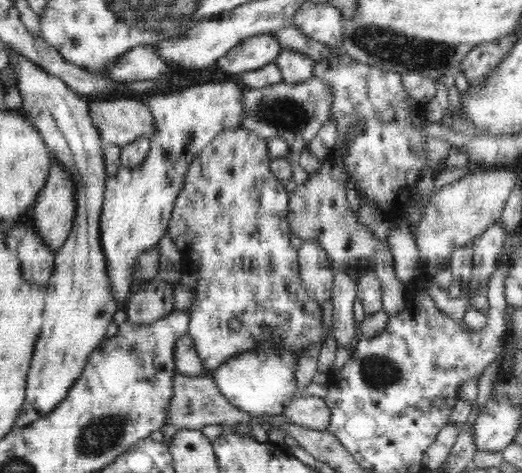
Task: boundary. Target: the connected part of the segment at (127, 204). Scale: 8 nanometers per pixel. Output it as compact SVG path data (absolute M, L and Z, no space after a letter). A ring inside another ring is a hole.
M227 78L226 80L221 80L221 82L201 82L201 84L193 84L193 86L187 86L187 88L179 88L179 90L171 90L170 88L162 90L161 92L155 92L149 96L149 101L146 101L151 109L151 114L153 115L153 121L155 121L155 136L151 141L151 150L147 155L147 158L136 167L121 167L115 176L108 176L105 183L103 206L100 214L101 222L101 244L102 249L106 258L106 271L108 277L110 278L110 283L112 286L112 295L114 301L117 305L122 304L128 300L128 295L134 290L134 285L131 284L133 280L133 274L135 274L135 262L140 254L143 254L147 249L157 248L158 242L165 236L165 232L168 232L169 219L171 218L171 211L173 210L173 205L179 191L182 189L186 170L189 168L191 161L196 158L199 151L207 146L221 131L227 129L236 129L243 122L245 118L245 113L243 113L243 103L244 103L244 92L245 89L239 88L239 84L236 84L233 80Z

